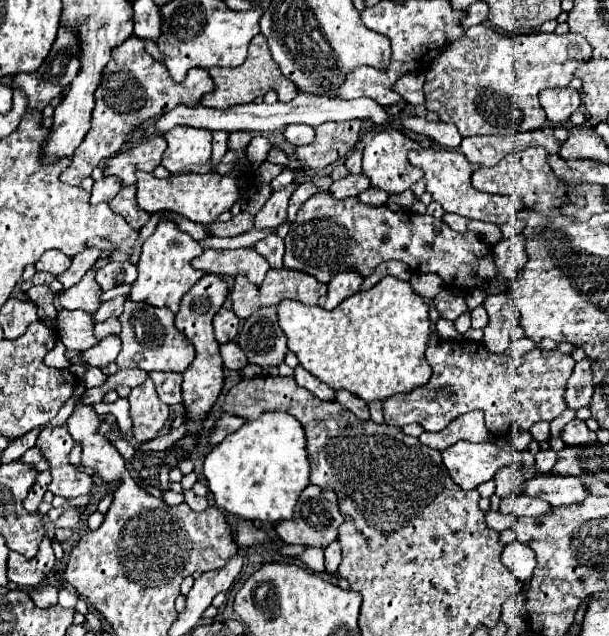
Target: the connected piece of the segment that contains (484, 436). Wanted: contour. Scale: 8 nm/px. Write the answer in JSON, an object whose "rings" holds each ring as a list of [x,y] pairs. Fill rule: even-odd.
{"rings":[[[473,410],[465,416],[457,416],[447,428],[439,430],[439,432],[423,432],[419,436],[421,444],[427,444],[429,448],[435,450],[445,450],[447,446],[459,442],[459,440],[469,440],[469,442],[487,442],[491,438],[491,434],[485,428],[483,422],[483,412]]]}

